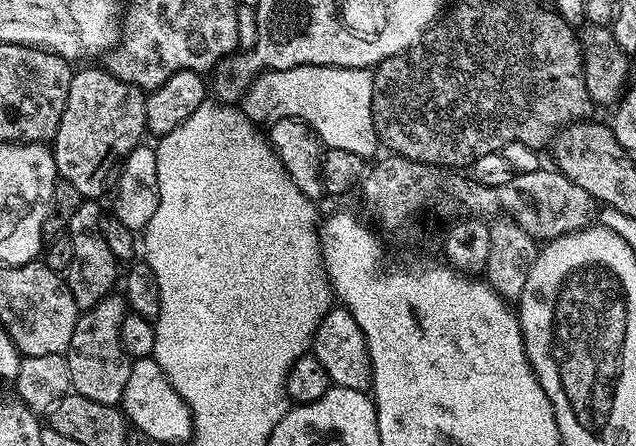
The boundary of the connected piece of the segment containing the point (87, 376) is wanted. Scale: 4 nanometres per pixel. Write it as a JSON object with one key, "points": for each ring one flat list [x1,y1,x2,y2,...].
{"points":[[110,293,103,301,93,307,82,310,75,321,75,333,71,333,71,345,64,353,69,370,69,385,74,392,90,398,102,405,117,407,123,397,123,389,127,389,127,377,131,377,131,360,123,349,119,329,123,317,127,313,124,294]]}

